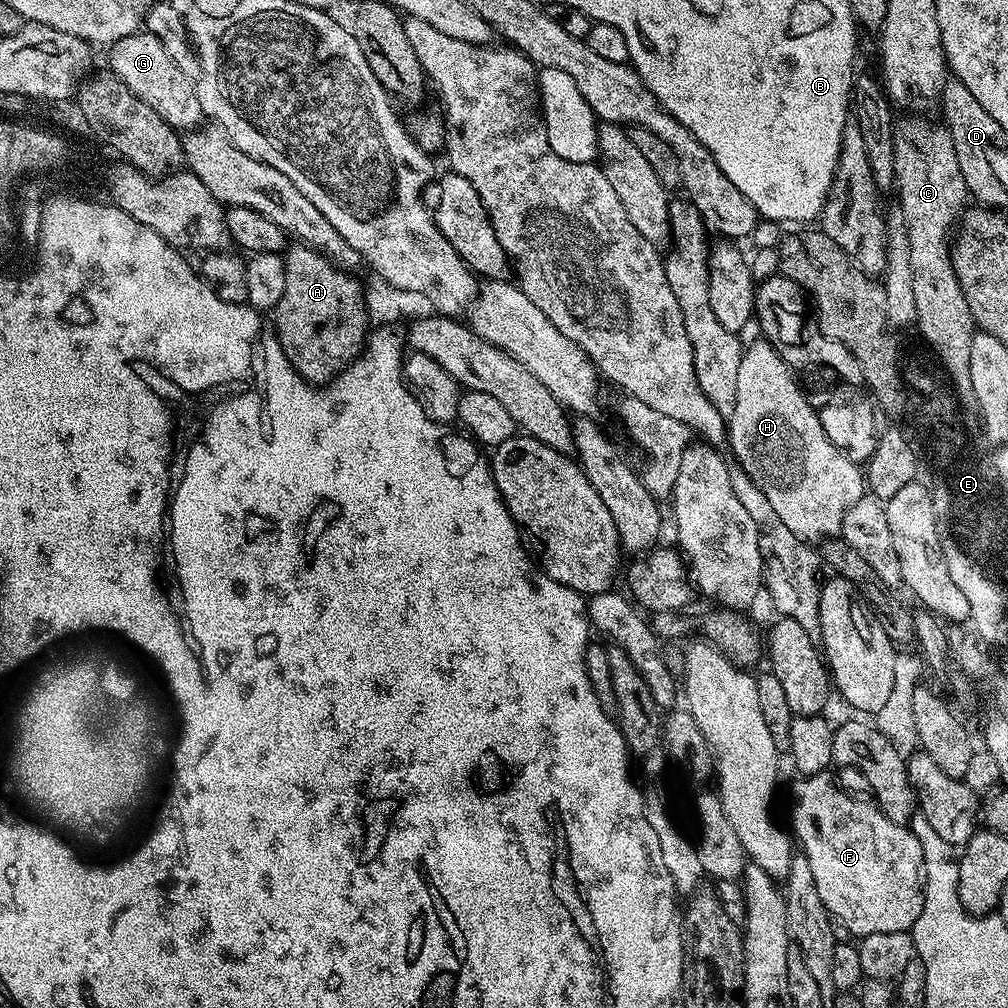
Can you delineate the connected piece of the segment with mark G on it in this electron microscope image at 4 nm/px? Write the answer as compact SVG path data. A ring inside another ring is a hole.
M141 30L122 38L111 45L107 67L130 90L154 110L171 128L177 130L192 130L202 120L204 111L196 97L194 86L190 78L186 78L184 71L173 62L172 56L162 46L162 42L152 32Z

